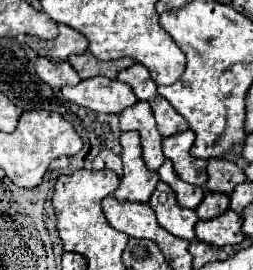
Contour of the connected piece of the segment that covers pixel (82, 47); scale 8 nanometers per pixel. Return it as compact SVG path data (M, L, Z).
M58 24L58 30L60 30L58 38L50 40L50 42L38 40L36 36L26 36L26 44L32 50L44 54L46 58L50 58L54 62L64 62L64 60L68 60L68 56L84 54L88 50L88 40L74 28Z

